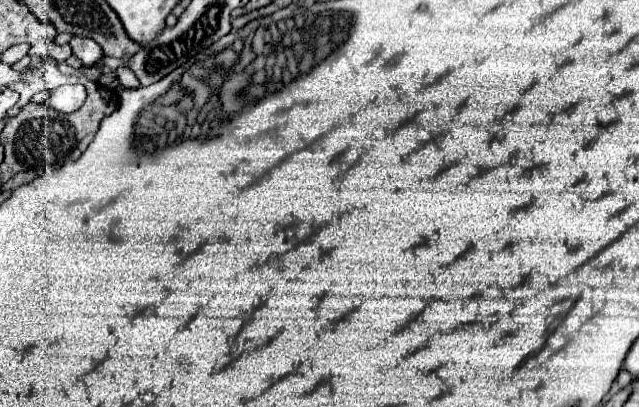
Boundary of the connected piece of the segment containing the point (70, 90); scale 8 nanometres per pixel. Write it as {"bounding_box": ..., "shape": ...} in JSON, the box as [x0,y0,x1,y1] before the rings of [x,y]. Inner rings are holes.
{"bounding_box":[48,84,86,112],"shape":[[[74,84],[74,86],[60,86],[50,90],[50,98],[48,98],[48,106],[56,112],[76,112],[86,100],[86,90],[82,84]]]}

